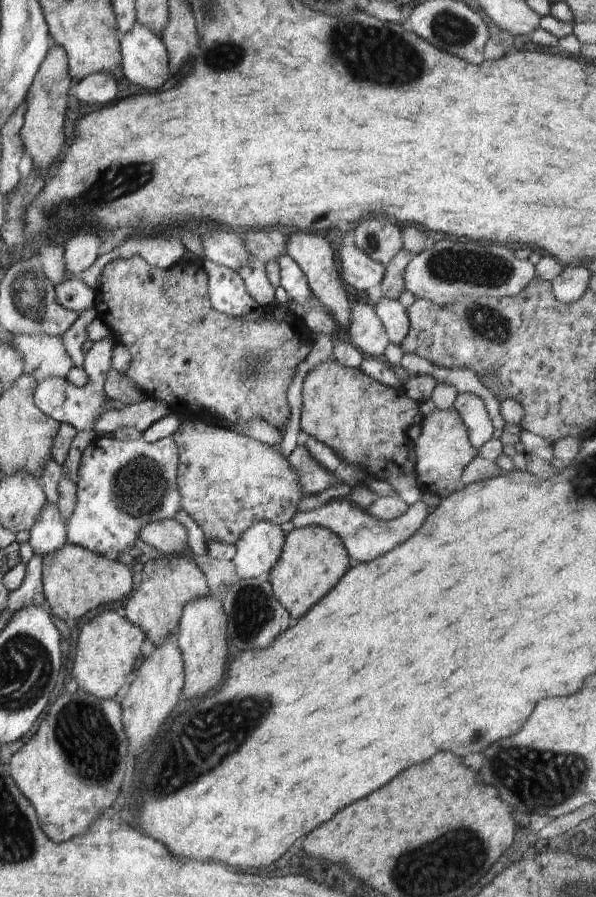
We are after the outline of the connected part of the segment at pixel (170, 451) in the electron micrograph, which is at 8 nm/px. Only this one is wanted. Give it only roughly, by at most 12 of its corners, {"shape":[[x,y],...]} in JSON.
{"shape":[[173,436],[96,437],[84,450],[68,543],[116,558],[185,513]]}

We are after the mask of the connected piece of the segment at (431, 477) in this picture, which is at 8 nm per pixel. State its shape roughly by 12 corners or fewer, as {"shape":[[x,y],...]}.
{"shape":[[456,409],[423,417],[413,442],[423,492],[463,488],[477,457]]}

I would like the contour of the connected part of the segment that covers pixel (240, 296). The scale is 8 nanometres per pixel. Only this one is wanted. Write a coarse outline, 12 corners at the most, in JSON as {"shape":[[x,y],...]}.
{"shape":[[206,258],[216,310],[241,317],[258,308],[236,271]]}

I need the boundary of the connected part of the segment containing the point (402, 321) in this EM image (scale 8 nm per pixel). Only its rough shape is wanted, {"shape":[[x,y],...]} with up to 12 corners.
{"shape":[[398,299],[375,302],[389,342],[401,345],[409,316]]}

